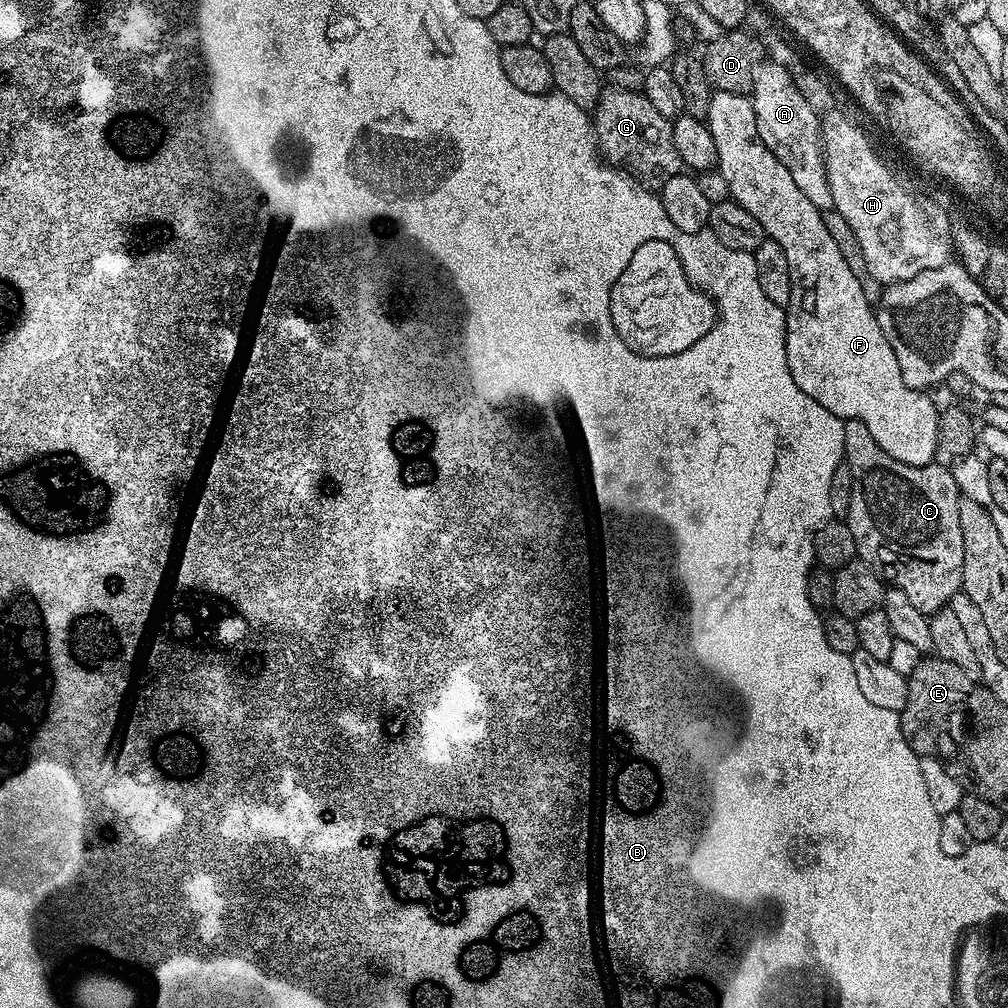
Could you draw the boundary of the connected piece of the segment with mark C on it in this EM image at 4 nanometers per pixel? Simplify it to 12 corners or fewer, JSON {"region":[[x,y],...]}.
{"region":[[843,425],[857,557],[920,612],[964,582],[951,467]]}

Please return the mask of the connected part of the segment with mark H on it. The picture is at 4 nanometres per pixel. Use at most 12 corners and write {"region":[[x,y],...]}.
{"region":[[822,120],[832,208],[881,280],[940,243],[856,128]]}

